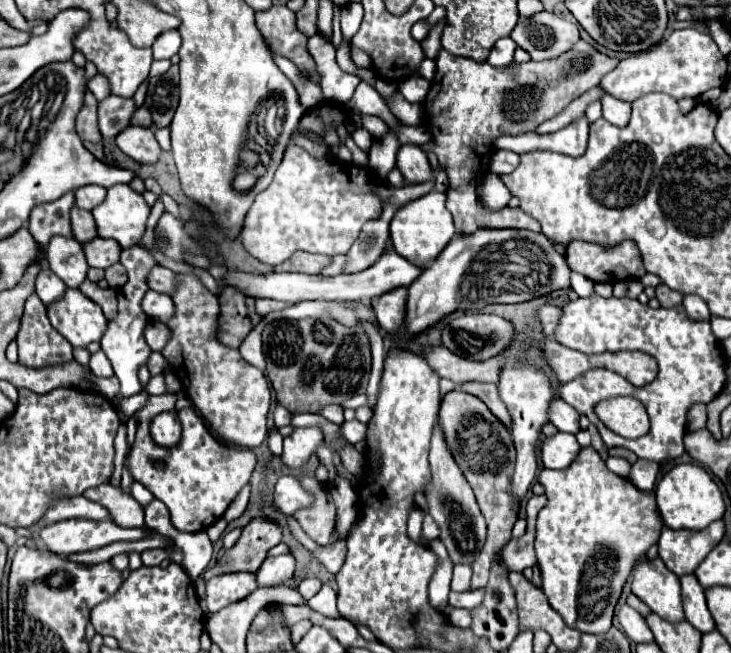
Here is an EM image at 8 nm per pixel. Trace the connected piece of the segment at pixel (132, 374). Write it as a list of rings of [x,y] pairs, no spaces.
[[[134,245],[134,247],[130,247],[130,249],[122,249],[122,253],[120,253],[120,263],[122,263],[124,269],[126,269],[128,281],[126,281],[126,285],[118,291],[118,315],[116,315],[116,319],[108,321],[106,333],[102,335],[100,345],[102,345],[104,353],[108,355],[108,359],[110,359],[110,363],[112,363],[114,375],[120,379],[120,391],[118,391],[118,395],[112,399],[112,405],[118,409],[118,419],[120,419],[120,423],[126,423],[128,417],[120,411],[120,401],[142,391],[142,385],[140,385],[140,381],[138,381],[138,367],[140,367],[142,363],[146,363],[148,357],[150,357],[150,353],[152,353],[150,347],[148,347],[146,341],[144,341],[144,327],[146,327],[146,323],[148,323],[148,317],[146,317],[146,313],[142,311],[140,301],[142,301],[144,293],[148,291],[146,275],[148,275],[148,271],[150,271],[152,267],[156,267],[156,261],[152,259],[152,255],[150,255],[146,249]]]

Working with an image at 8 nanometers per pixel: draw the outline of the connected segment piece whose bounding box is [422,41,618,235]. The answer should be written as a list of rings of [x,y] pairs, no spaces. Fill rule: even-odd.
[[[578,41],[566,53],[550,61],[512,63],[510,67],[492,67],[488,63],[456,57],[440,49],[436,57],[436,75],[422,113],[422,123],[432,133],[432,141],[422,145],[422,149],[434,151],[438,161],[446,165],[450,177],[446,207],[454,217],[458,235],[472,235],[476,229],[530,229],[541,232],[538,221],[522,211],[490,211],[478,205],[476,185],[490,161],[490,141],[504,133],[522,135],[534,131],[540,123],[556,117],[570,101],[596,87],[616,65],[618,59],[596,51],[586,41]]]

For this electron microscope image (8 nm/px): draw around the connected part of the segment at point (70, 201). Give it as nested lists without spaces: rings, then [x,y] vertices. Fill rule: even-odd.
[[[64,193],[52,203],[42,203],[32,209],[30,215],[30,233],[44,247],[50,237],[64,235],[70,237],[70,209],[74,205],[74,193]]]

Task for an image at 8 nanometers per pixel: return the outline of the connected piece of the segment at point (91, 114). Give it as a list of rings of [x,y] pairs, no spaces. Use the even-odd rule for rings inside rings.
[[[86,89],[84,93],[84,103],[82,109],[78,111],[76,117],[76,131],[80,139],[90,139],[90,141],[102,141],[100,131],[98,131],[98,119],[96,119],[96,105],[98,101],[94,99],[94,95]]]

